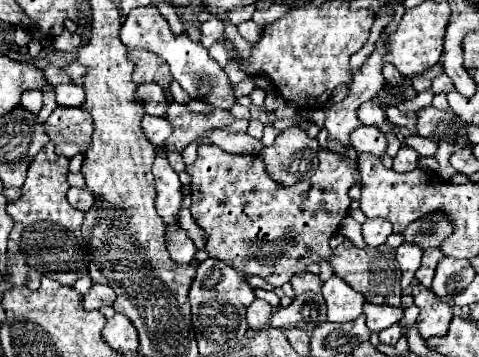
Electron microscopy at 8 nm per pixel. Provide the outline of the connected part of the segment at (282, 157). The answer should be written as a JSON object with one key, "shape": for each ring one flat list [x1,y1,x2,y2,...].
{"shape":[[296,126,282,130,276,142,260,150,266,170,282,186,290,186,302,180,310,180,318,166,318,140,310,140,308,134]]}

